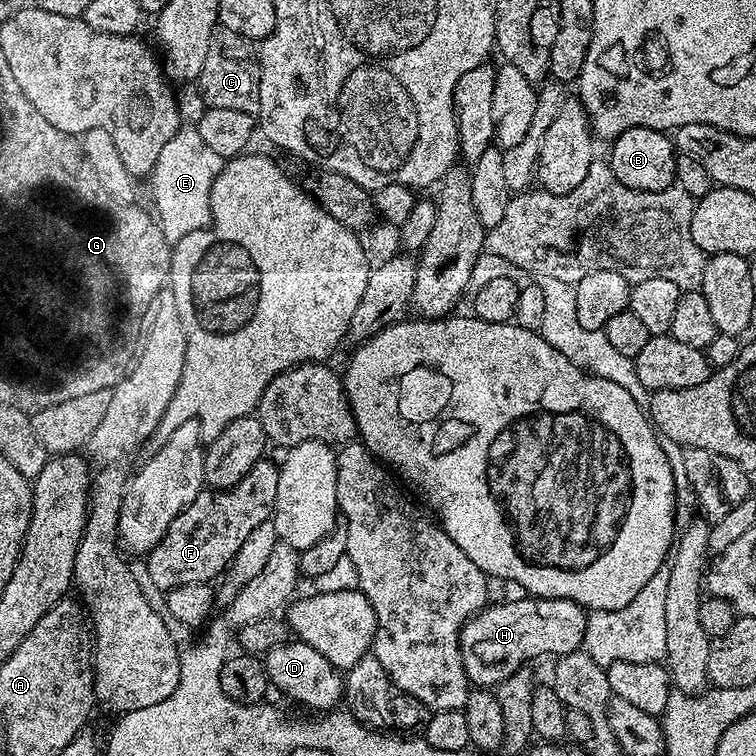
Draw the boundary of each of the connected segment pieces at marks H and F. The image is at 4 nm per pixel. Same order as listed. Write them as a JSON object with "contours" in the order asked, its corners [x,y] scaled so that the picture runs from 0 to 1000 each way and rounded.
{"contours":[[[[690,788],[688,794],[673,791],[665,799],[647,798],[646,803],[636,804],[628,815],[615,820],[614,831],[608,835],[611,881],[619,893],[620,906],[651,913],[704,870],[720,865],[742,868],[763,861],[771,853],[775,817],[774,806],[754,792]]],[[[354,606],[339,615],[307,646],[267,648],[220,701],[214,717],[194,731],[196,762],[201,772],[213,780],[258,772],[280,772],[295,763],[298,753],[315,733],[325,712],[347,690],[361,687],[368,661],[370,620]]]]}

